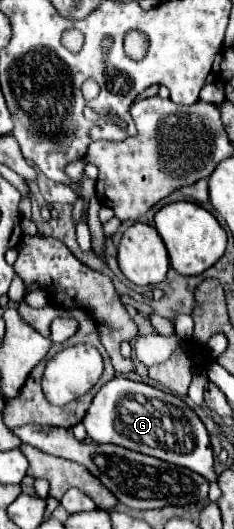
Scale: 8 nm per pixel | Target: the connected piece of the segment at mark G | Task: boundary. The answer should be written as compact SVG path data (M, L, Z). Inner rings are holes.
M114 376L94 396L82 424L96 444L116 444L146 456L154 456L158 460L190 468L192 472L202 474L208 482L216 482L208 432L200 418L178 396L166 394L142 382L128 380L124 376ZM174 408L182 412L180 422L176 422L170 414Z

